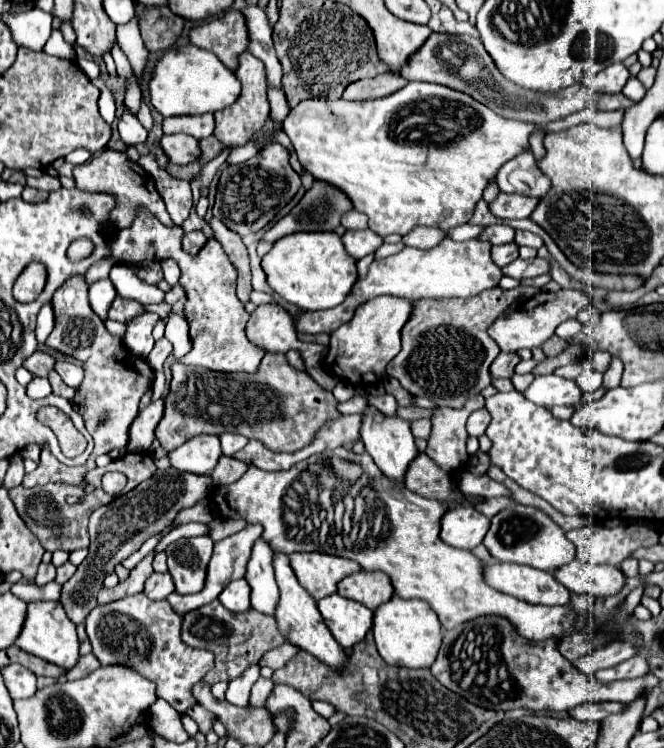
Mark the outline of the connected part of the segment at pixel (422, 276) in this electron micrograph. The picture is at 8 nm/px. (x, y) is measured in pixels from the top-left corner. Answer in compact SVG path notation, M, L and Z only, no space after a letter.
M444 238L438 246L430 250L418 250L418 248L404 248L402 252L388 256L388 258L378 258L370 264L366 278L358 280L346 300L330 310L320 310L320 312L302 312L294 316L296 332L304 334L330 334L338 326L346 324L352 320L356 308L376 296L398 296L406 300L420 300L420 298L432 298L432 300L442 300L442 298L470 298L476 296L484 290L490 290L498 286L502 272L498 266L494 266L490 258L490 244L488 242L478 242L478 240L466 240L466 242L454 242L450 238Z

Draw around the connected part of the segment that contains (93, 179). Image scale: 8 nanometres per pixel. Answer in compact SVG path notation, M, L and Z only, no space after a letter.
M108 148L102 154L92 156L88 162L84 162L80 166L74 166L74 180L76 180L76 188L80 188L82 192L104 192L104 194L110 194L110 196L116 198L116 206L110 210L110 222L116 228L126 228L126 226L132 224L136 206L150 208L150 212L164 226L174 226L172 218L166 212L166 206L164 206L160 194L156 192L152 176L146 174L146 170L142 170L142 166L128 160L128 156L124 152Z

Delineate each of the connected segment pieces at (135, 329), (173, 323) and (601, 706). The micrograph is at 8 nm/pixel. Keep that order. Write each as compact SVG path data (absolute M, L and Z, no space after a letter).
M140 314L138 318L132 318L130 324L126 324L126 334L124 334L124 344L138 356L148 356L152 346L154 346L154 338L152 338L152 328L158 320L158 314Z
M170 312L168 316L168 322L166 322L166 338L172 342L174 346L174 352L172 356L176 360L180 360L184 354L190 352L192 348L192 340L188 336L188 324L184 320L184 316L178 316L174 312Z
M584 702L582 706L568 710L568 714L582 722L602 722L604 718L620 712L622 708L624 708L622 702Z

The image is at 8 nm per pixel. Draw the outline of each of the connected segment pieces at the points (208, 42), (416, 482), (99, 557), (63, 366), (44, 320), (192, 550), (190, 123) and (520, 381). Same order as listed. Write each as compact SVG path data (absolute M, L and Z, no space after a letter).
M228 10L224 16L204 22L190 32L190 42L198 48L210 50L226 68L238 66L238 56L248 46L248 30L244 16L238 10Z
M418 454L418 458L410 462L410 470L406 470L404 486L426 498L438 498L446 502L454 502L462 498L450 474L440 470L426 454Z
M174 468L156 470L154 476L138 484L128 494L114 498L114 502L98 508L90 516L90 554L78 566L76 574L64 584L60 604L64 606L66 614L74 618L74 624L82 624L88 612L96 606L96 594L102 588L104 576L114 572L114 566L136 552L148 538L160 534L176 514L184 508L194 506L198 500L206 498L206 492L212 484L210 476L196 476L188 472L178 472Z
M66 360L56 362L54 370L60 374L60 378L64 380L64 384L68 384L72 388L76 388L82 382L82 378L84 378L82 368L78 364L72 364L72 362L66 362Z
M52 302L44 304L38 312L38 322L36 322L36 340L40 344L44 344L44 340L48 338L48 334L54 328L54 310L52 310Z
M196 536L172 542L164 552L168 556L168 572L178 594L194 594L202 590L206 566L212 556L212 538Z
M198 114L198 116L178 116L178 118L164 118L164 134L190 134L196 140L210 136L214 130L214 116L212 114Z
M528 372L528 374L514 374L514 376L512 376L512 382L514 382L514 388L516 388L518 392L524 392L524 390L532 384L534 378L536 378L534 372Z

